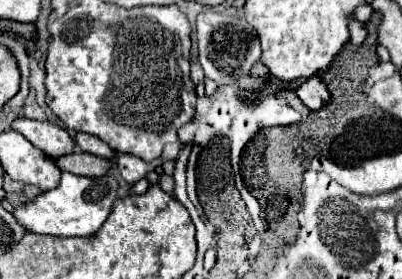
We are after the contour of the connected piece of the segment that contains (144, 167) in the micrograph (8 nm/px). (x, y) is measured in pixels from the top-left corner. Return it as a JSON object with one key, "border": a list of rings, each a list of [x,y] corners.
{"border":[[[119,153],[117,155],[117,167],[121,171],[121,177],[129,183],[135,185],[139,179],[143,179],[147,173],[155,171],[159,165],[163,165],[163,157],[155,159],[155,161],[143,161],[135,155],[127,155],[127,153]]]}

